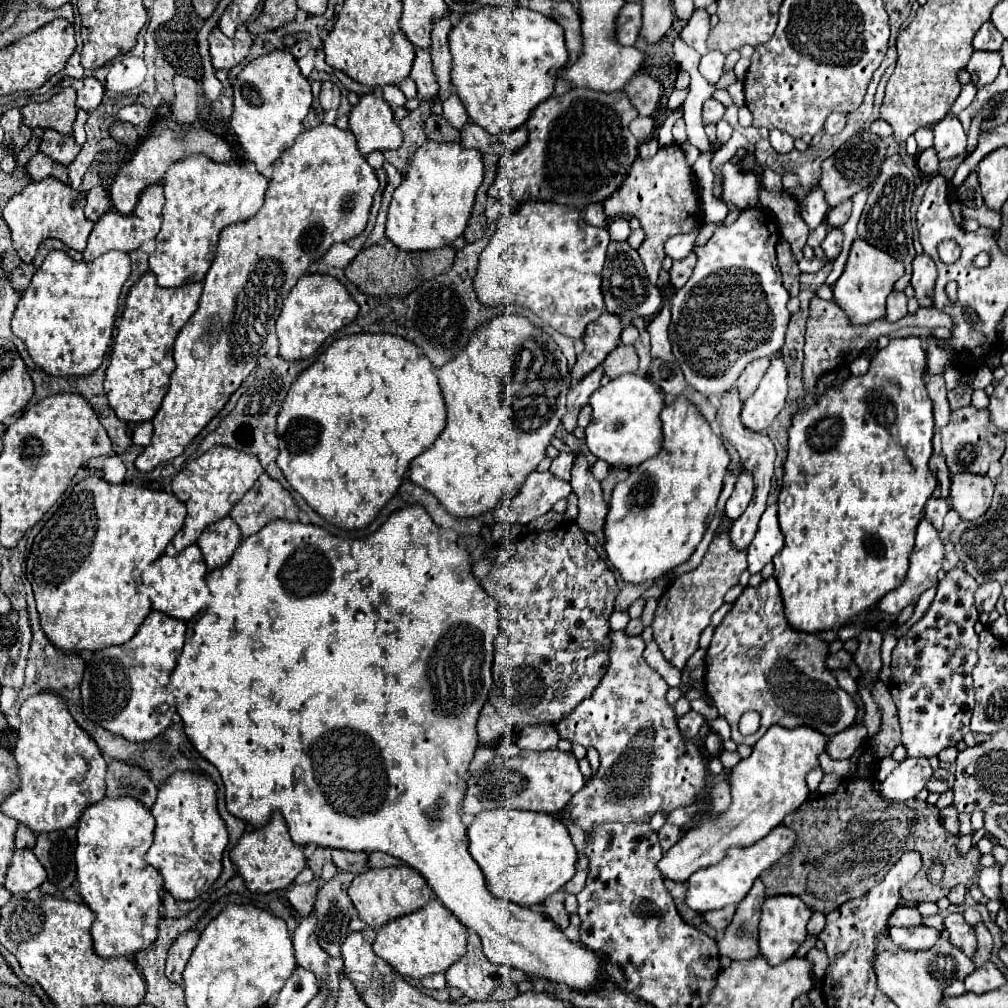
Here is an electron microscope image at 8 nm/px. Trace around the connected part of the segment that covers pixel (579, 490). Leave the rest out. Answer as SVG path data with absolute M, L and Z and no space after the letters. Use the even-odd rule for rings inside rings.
M576 454L570 478L572 490L578 496L578 518L576 524L582 532L598 534L604 528L604 520L608 514L608 506L602 498L602 486L592 476L590 464L582 454Z

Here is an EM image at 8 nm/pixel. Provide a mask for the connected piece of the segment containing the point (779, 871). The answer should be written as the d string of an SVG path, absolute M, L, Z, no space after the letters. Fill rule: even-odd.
M874 774L862 780L844 778L842 784L832 794L814 794L796 812L784 818L782 824L796 832L796 842L792 850L784 854L784 858L780 858L780 862L774 862L770 870L764 870L764 874L760 874L762 882L766 884L766 896L792 894L792 896L798 896L812 912L828 914L836 910L838 906L842 906L844 902L868 894L870 888L874 888L876 884L884 880L884 876L900 860L900 856L910 850L916 850L922 856L922 872L918 872L918 876L912 878L902 888L902 898L910 902L922 902L922 900L936 902L938 898L944 898L952 886L970 884L974 880L974 876L980 870L982 854L978 852L976 846L972 846L972 850L966 856L958 854L956 850L958 836L952 836L948 830L944 830L944 826L940 824L940 810L936 806L930 806L928 802L922 802L916 798L908 802L888 802L874 790L876 784L878 780ZM934 858L940 858L946 866L944 878L938 884L930 884L926 878L926 872Z

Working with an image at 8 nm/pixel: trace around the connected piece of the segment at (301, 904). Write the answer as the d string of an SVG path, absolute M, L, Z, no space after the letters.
M310 882L310 884L292 884L286 892L286 898L290 900L290 904L294 906L294 910L300 914L300 916L308 916L312 912L312 904L314 904L314 896L318 892L318 886L316 882Z

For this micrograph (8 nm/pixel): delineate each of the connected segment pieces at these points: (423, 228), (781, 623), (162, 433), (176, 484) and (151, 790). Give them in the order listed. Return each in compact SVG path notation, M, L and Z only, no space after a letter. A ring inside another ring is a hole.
M428 140L416 150L404 182L394 192L386 222L388 240L406 252L434 250L452 244L466 230L482 174L484 162L478 150Z
M776 578L764 580L756 588L746 588L742 596L734 602L730 612L724 616L722 624L714 630L712 644L706 652L706 696L710 702L718 708L720 716L728 720L732 728L732 740L736 744L754 746L754 742L772 726L784 726L784 728L796 728L796 726L808 726L818 730L824 736L834 736L854 724L856 718L856 706L852 702L852 696L844 692L834 672L824 666L824 660L828 656L828 642L822 640L818 634L806 634L800 630L794 630L786 616L784 616L784 602L780 596L780 588ZM754 710L762 716L760 728L752 736L742 736L738 732L738 720L744 712Z
M320 124L312 130L306 130L272 166L274 174L260 212L254 218L240 224L230 224L220 232L216 258L204 278L204 292L198 310L192 314L174 342L176 368L170 376L170 388L162 400L162 406L152 420L152 442L136 458L136 468L140 472L152 472L162 462L168 462L184 452L194 436L200 434L200 430L224 408L242 380L250 376L258 364L258 358L270 348L278 346L274 322L282 310L284 298L298 278L306 274L308 266L322 258L332 244L348 242L366 228L378 178L366 158L358 152L350 130L340 130L334 124Z
M214 446L200 458L188 462L172 480L172 494L186 504L186 522L184 528L174 536L172 544L176 552L182 552L186 546L194 544L198 536L208 528L212 522L218 522L220 518L226 518L228 512L242 500L242 496L254 486L258 476L262 474L262 466L258 458L252 458L252 454L244 454L234 448L226 446Z
M112 760L108 764L106 774L106 796L108 798L132 796L146 808L152 808L156 800L156 784L148 778L144 770L120 760Z

